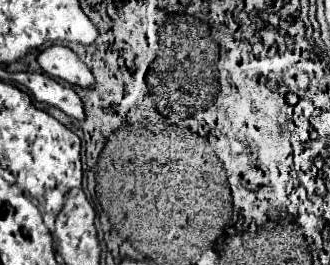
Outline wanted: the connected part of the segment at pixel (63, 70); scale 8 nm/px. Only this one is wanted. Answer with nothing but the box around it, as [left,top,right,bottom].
[37,44,93,86]

